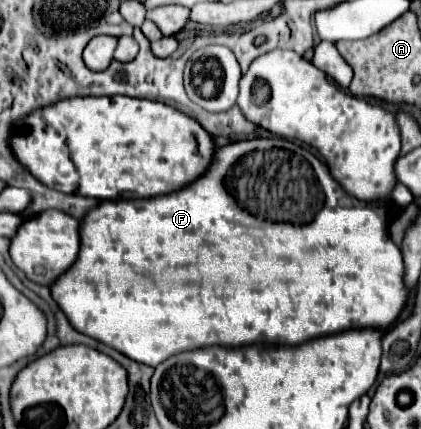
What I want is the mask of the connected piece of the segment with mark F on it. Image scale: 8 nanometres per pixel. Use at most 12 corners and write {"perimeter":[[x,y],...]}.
{"perimeter":[[281,137],[101,201],[51,285],[157,367],[405,307],[385,205]]}

